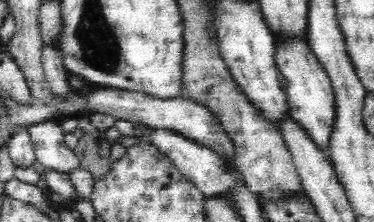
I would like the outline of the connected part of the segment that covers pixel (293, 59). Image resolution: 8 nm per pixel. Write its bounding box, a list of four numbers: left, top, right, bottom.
[275,37,336,150]

